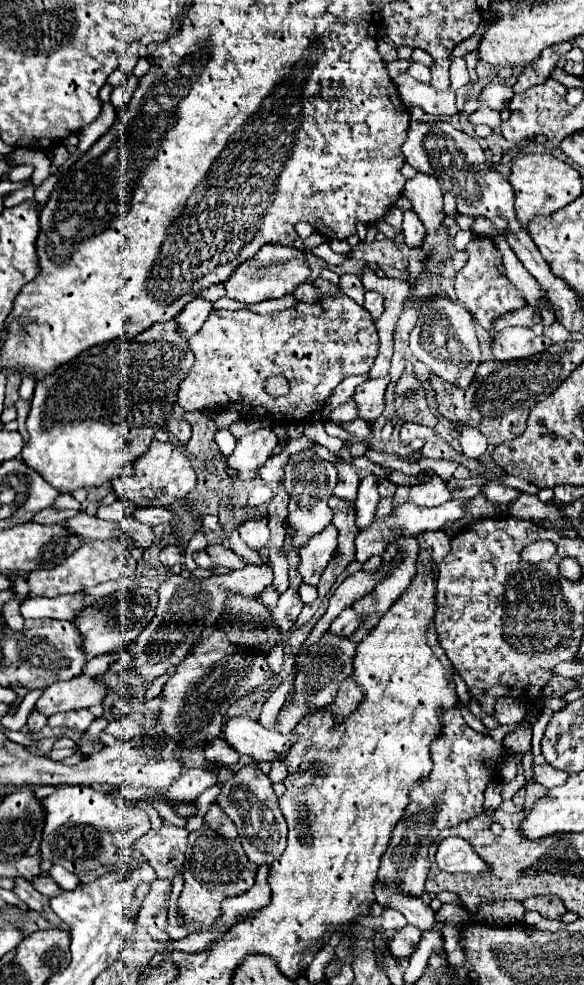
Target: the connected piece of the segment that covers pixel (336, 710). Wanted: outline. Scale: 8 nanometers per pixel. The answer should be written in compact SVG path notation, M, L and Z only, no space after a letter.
M348 676L346 680L340 682L338 692L336 692L332 704L328 704L326 708L332 712L334 724L340 724L344 718L348 718L348 716L358 708L358 704L360 704L362 700L364 700L362 688Z

